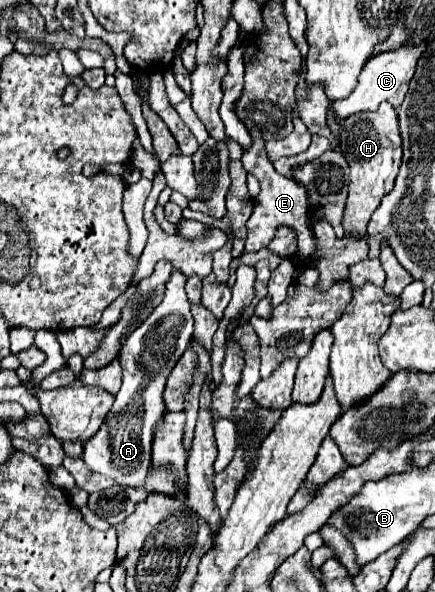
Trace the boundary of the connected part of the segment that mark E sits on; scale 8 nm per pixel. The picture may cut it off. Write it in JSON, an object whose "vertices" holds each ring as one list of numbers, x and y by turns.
{"vertices":[[253,138,251,146,247,150,243,150,241,162,243,162,243,168,249,174,253,174,261,184,261,194,257,196,255,210,253,210,246,224,248,235,247,242,245,242,245,252,257,252,257,250,265,248,275,238,277,226,281,226,281,224,291,226,297,232,297,236,299,236,299,254,301,256,309,256,311,252,315,252,315,236,311,232,311,226,307,224,307,220,309,220,307,218,307,198,305,198,303,186,295,184,287,176,281,176,273,168,273,164,269,162,267,152,265,152,263,138]]}

